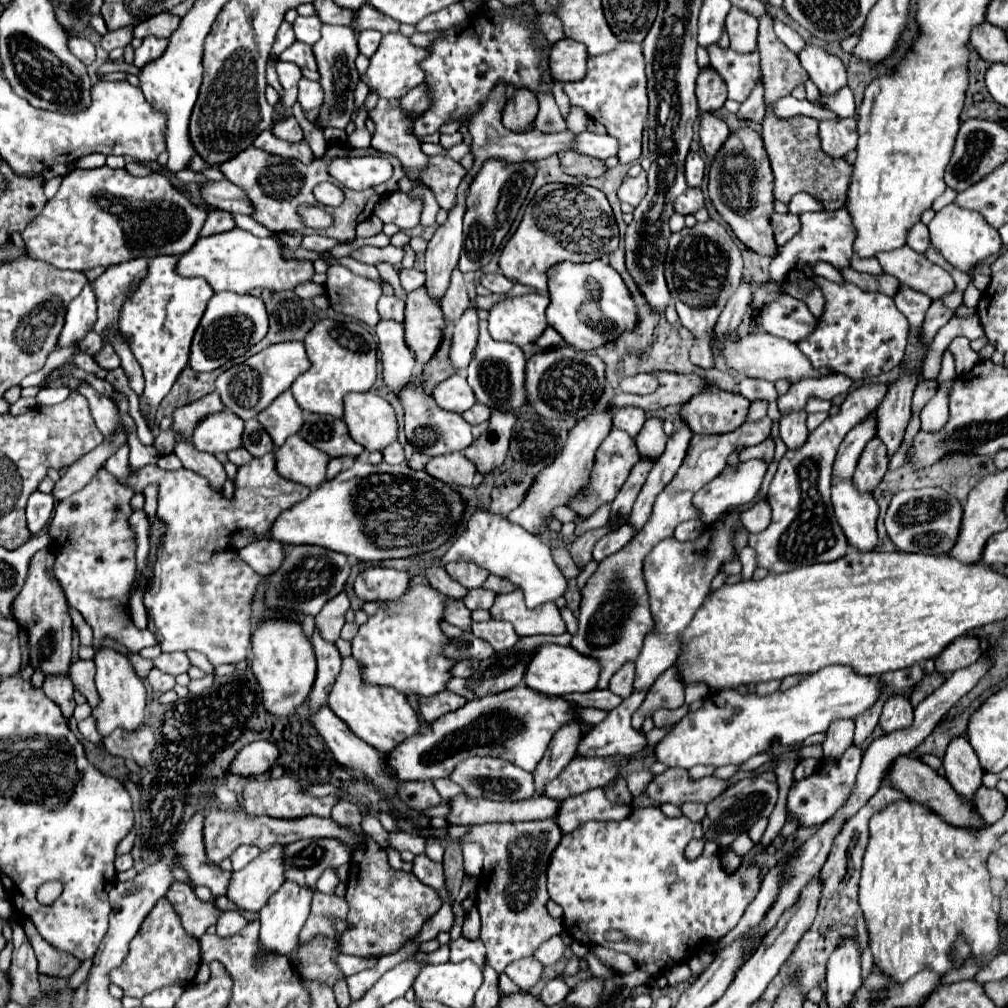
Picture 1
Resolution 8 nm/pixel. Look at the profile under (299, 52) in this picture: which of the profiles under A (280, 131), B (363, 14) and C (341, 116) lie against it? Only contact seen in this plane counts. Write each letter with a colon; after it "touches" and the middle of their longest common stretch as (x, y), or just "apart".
A: apart
B: apart
C: touches (314, 58)

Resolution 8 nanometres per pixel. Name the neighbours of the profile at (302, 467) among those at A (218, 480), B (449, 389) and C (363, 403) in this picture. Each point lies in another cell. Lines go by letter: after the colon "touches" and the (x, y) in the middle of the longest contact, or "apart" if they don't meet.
A: apart
B: apart
C: apart

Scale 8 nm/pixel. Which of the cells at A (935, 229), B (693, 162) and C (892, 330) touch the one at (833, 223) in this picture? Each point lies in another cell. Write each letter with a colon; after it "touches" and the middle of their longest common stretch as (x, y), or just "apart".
A: apart
B: apart
C: touches (817, 282)

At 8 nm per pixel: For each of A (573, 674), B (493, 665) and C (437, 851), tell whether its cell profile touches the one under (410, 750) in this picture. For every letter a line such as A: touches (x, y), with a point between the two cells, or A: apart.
A: touches (542, 692)
B: touches (500, 692)
C: apart

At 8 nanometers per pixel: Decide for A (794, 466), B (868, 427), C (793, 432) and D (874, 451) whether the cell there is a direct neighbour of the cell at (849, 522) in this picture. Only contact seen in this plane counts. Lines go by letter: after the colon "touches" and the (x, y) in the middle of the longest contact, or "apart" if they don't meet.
A: touches (836, 517)
B: touches (841, 478)
C: apart
D: touches (859, 489)

